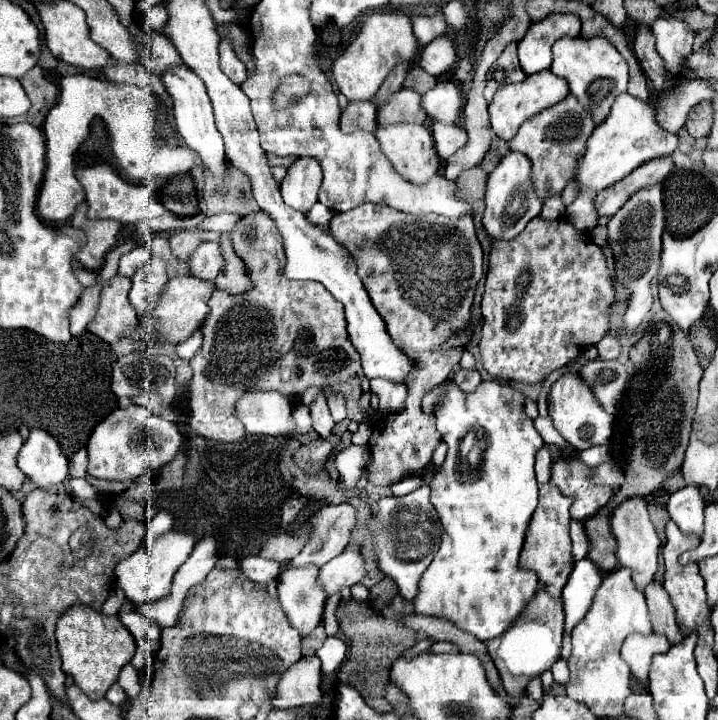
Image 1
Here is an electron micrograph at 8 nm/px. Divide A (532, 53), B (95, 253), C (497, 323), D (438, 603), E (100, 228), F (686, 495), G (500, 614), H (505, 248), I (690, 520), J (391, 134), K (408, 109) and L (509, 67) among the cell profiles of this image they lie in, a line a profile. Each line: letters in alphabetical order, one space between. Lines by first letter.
A
B E
C H
D G
F I
J
K
L

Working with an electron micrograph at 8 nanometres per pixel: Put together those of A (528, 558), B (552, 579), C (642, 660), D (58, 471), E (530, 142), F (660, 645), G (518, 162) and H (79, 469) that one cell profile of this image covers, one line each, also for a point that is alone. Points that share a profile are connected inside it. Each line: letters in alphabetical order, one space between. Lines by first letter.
A B
C F
D
E
G
H

